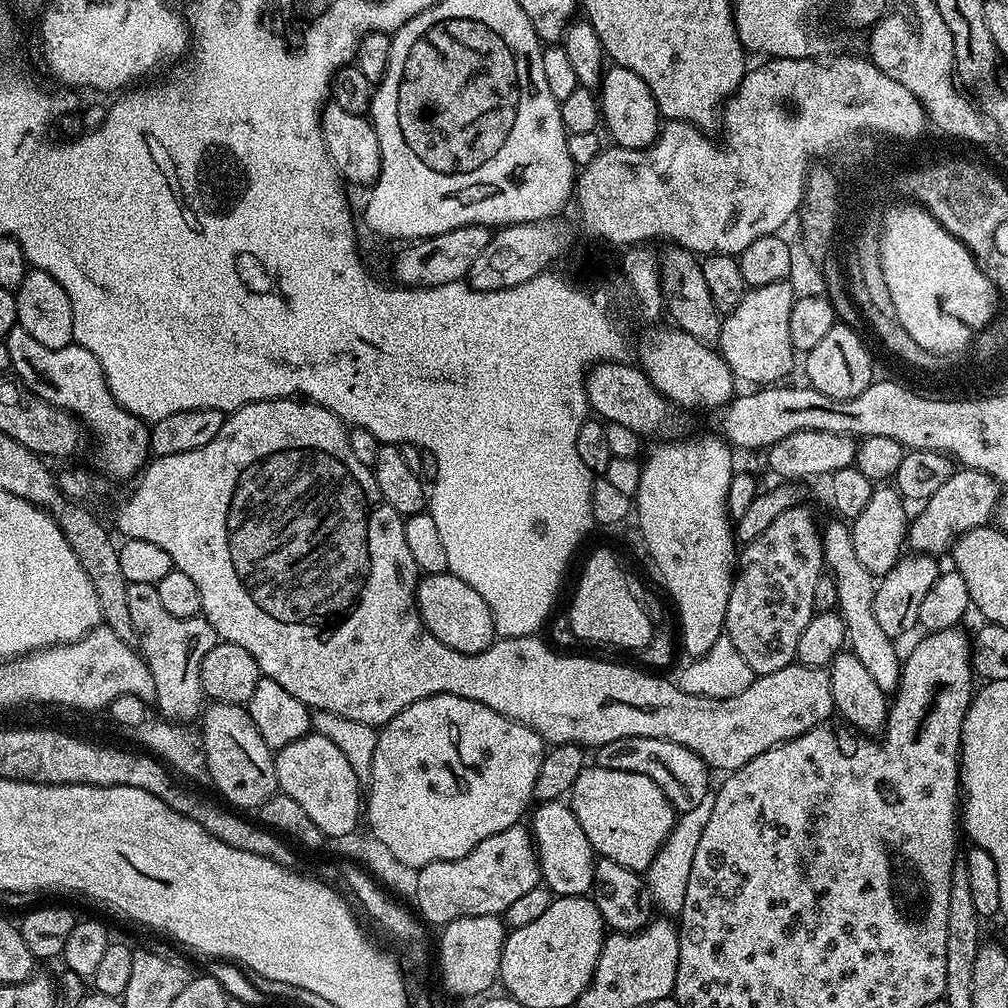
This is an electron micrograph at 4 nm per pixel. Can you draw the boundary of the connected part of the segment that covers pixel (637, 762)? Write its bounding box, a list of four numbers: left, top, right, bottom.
[595,736,710,813]

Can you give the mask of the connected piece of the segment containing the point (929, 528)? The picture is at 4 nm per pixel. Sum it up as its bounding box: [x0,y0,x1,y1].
[907,467,1002,554]

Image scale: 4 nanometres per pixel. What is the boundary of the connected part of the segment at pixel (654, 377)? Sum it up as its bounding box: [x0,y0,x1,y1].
[638,327,734,409]

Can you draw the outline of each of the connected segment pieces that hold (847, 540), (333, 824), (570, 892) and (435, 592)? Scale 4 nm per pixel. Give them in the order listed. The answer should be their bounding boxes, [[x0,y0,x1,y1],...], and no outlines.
[[822,523,902,694],[275,734,362,837],[530,800,598,897],[416,571,497,656]]

